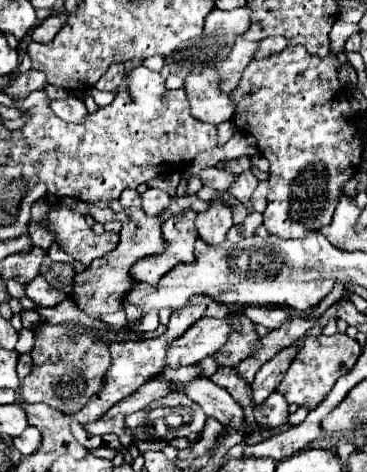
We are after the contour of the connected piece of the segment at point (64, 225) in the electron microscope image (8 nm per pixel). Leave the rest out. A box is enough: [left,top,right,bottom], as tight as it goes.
[40,207,118,267]

